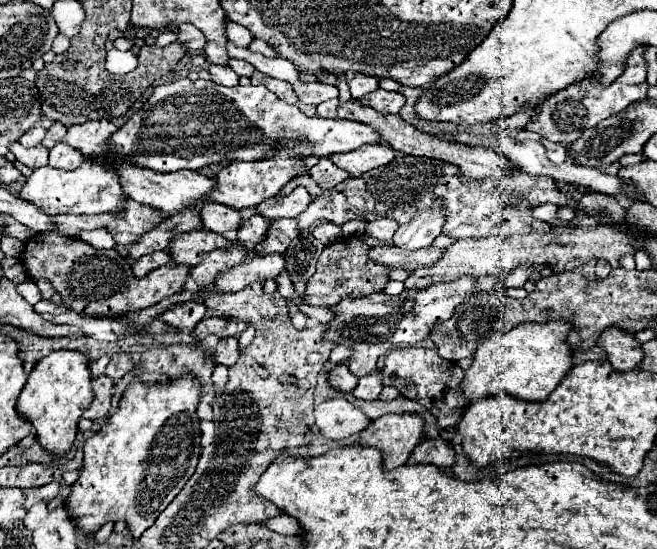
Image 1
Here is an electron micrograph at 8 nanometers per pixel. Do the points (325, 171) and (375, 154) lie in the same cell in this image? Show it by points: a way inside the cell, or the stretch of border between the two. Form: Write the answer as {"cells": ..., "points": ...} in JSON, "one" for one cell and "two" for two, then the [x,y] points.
{"cells":"two","points":[[329,158],[330,161],[334,163],[334,165],[337,165],[338,167],[341,167],[342,169],[349,171],[351,176]]}

